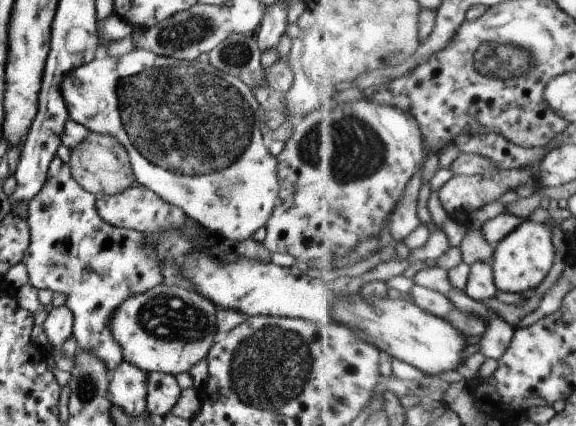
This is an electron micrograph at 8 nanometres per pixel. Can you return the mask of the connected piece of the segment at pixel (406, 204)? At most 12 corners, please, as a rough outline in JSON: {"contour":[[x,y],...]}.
{"contour":[[420,170],[393,213],[393,238],[403,241],[420,226]]}

